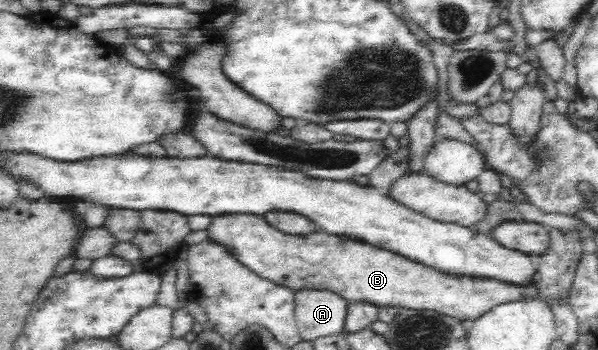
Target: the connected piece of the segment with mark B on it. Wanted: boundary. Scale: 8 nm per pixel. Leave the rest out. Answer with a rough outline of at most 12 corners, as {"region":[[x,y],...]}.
{"region":[[263,214],[214,215],[209,240],[258,276],[348,302],[475,320],[537,295]]}

